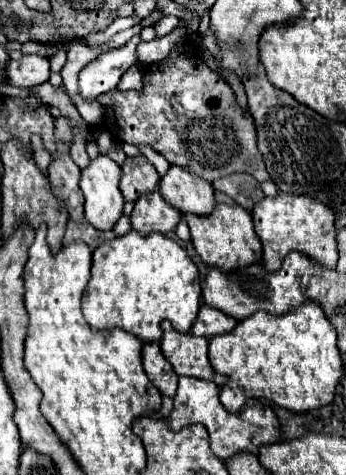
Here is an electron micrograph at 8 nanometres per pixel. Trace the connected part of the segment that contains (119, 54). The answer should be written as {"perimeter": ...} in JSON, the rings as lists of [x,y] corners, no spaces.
{"perimeter":[[[133,37],[125,47],[111,49],[99,55],[89,65],[85,65],[79,73],[79,97],[83,101],[93,101],[101,93],[115,89],[123,73],[133,63],[137,63],[137,57],[135,57],[137,43],[139,43],[139,37]]]}

